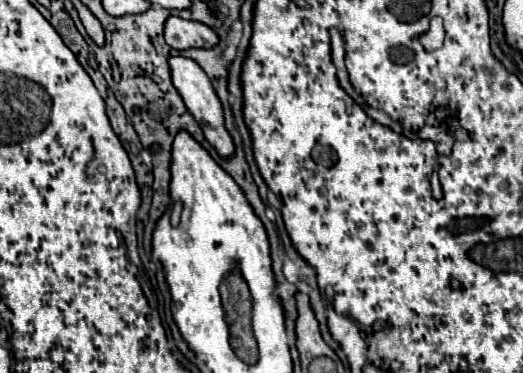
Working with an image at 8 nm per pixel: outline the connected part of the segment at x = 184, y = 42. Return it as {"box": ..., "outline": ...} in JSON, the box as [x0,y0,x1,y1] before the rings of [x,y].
{"box":[165,16,217,50],"outline":[[[169,16],[165,20],[165,42],[175,50],[187,48],[211,48],[217,44],[217,34],[195,20],[183,20],[179,16]]]}

